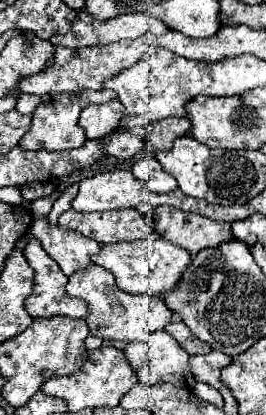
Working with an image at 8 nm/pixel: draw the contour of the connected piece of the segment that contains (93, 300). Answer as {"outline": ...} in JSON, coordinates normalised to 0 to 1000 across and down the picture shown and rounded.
{"outline":[[[350,636],[320,651],[282,655],[259,670],[252,684],[252,708],[274,718],[312,718],[335,733],[335,761],[327,761],[327,786],[350,810],[372,810],[387,819],[455,819],[455,824],[553,824],[590,795],[613,795],[643,766],[650,752],[620,737],[605,718],[523,708],[500,713],[485,704],[462,704],[440,684],[417,655],[395,646]]]}

